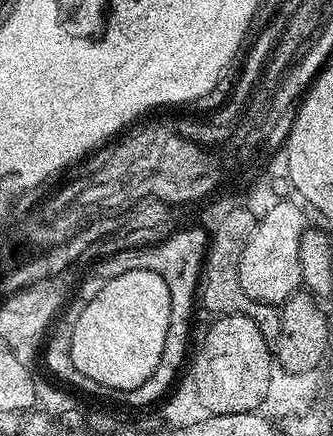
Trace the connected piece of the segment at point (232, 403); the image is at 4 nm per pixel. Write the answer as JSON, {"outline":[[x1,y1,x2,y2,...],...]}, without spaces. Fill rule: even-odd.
{"outline":[[219,315,214,321,215,324,211,326,206,332,206,337,202,340,202,345,196,348,194,352,195,356,198,357,197,364,197,381,198,389,202,395,202,407,207,413,220,414,240,414,241,412,258,412,267,403,267,387,268,387,268,374,265,372,268,368,269,360,271,358,272,346,264,338,264,334,260,334,260,326,256,326,256,322,252,322,252,318,247,316,238,315]]}

